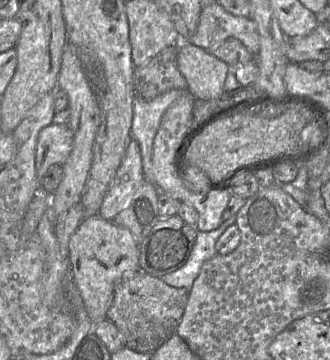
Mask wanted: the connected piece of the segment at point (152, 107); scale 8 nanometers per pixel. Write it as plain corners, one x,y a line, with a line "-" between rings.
173,89
151,101
142,101
134,97
131,138
139,145
144,177
151,183
153,183
153,142
161,118
168,107
184,92
188,90

